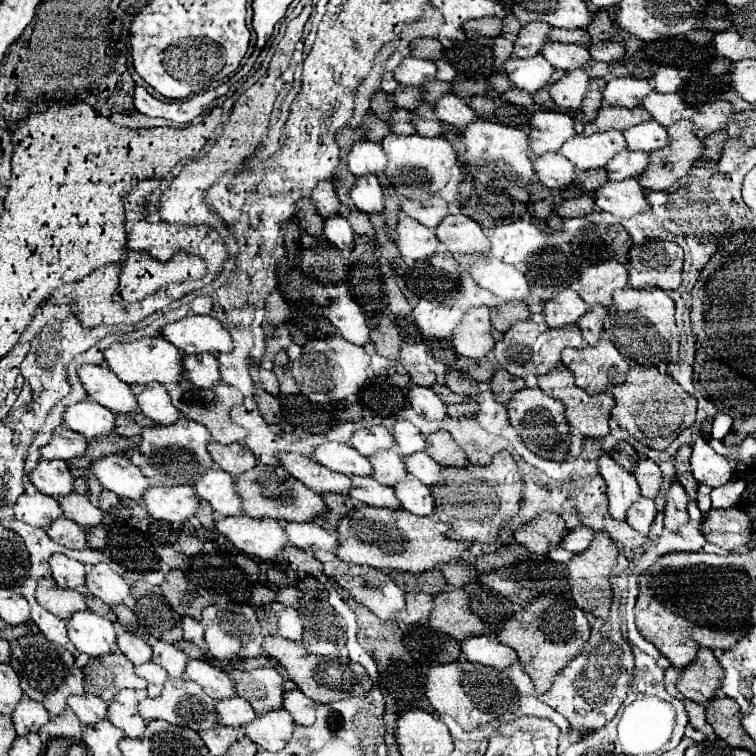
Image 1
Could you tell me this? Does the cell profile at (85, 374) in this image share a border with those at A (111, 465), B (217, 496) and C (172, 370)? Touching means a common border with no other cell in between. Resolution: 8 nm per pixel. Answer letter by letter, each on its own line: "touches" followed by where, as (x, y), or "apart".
A: apart
B: apart
C: touches (115, 374)

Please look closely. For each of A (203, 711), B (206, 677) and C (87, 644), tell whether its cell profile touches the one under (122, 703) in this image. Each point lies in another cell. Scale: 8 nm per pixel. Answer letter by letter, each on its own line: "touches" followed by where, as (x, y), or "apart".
A: touches (138, 713)
B: apart
C: apart

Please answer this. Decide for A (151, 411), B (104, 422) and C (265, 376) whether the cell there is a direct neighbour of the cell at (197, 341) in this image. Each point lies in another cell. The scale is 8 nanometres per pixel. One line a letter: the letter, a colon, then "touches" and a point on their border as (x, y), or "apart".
A: apart
B: apart
C: apart

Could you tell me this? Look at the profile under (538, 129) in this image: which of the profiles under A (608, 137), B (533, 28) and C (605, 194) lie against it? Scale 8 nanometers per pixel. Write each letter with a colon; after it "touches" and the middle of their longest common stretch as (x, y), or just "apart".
A: touches (565, 141)
B: apart
C: apart

